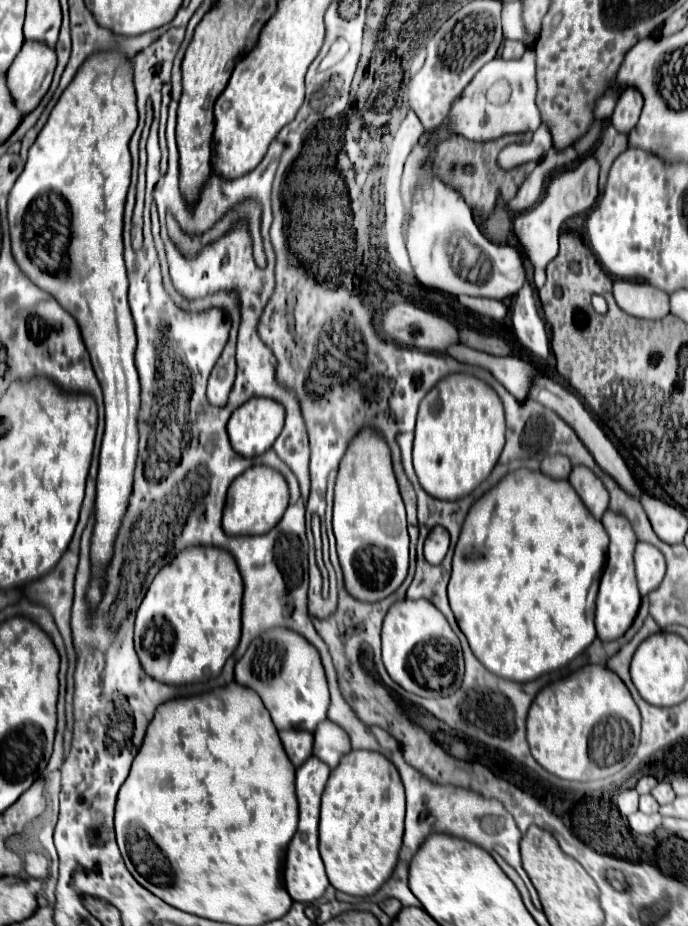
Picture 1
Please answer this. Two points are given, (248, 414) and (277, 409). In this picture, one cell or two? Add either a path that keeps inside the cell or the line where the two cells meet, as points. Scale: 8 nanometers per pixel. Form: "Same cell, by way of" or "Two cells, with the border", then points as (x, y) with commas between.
Same cell, by way of (245, 420), (260, 424)

